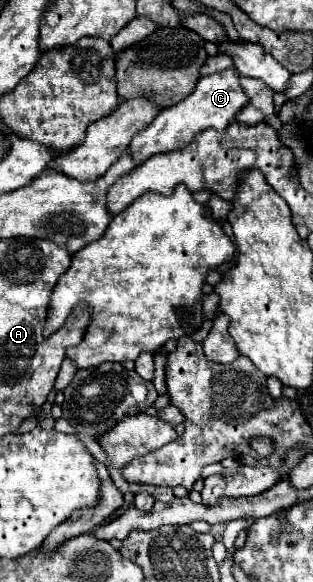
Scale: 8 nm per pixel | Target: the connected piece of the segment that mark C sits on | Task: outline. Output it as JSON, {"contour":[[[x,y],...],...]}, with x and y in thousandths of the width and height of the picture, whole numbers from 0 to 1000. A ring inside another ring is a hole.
{"contour":[[[722,119],[665,132],[645,132],[620,153],[613,163],[601,163],[588,174],[562,177],[556,184],[537,187],[511,187],[511,194],[498,198],[498,204],[447,229],[428,232],[409,263],[428,266],[422,273],[435,273],[435,284],[447,284],[454,277],[479,273],[498,263],[530,263],[530,259],[556,259],[556,256],[588,256],[626,229],[652,225],[652,222],[722,222],[728,211],[754,201],[754,194],[792,177],[786,160],[773,156],[773,149],[760,146],[760,125],[748,119]]]}

